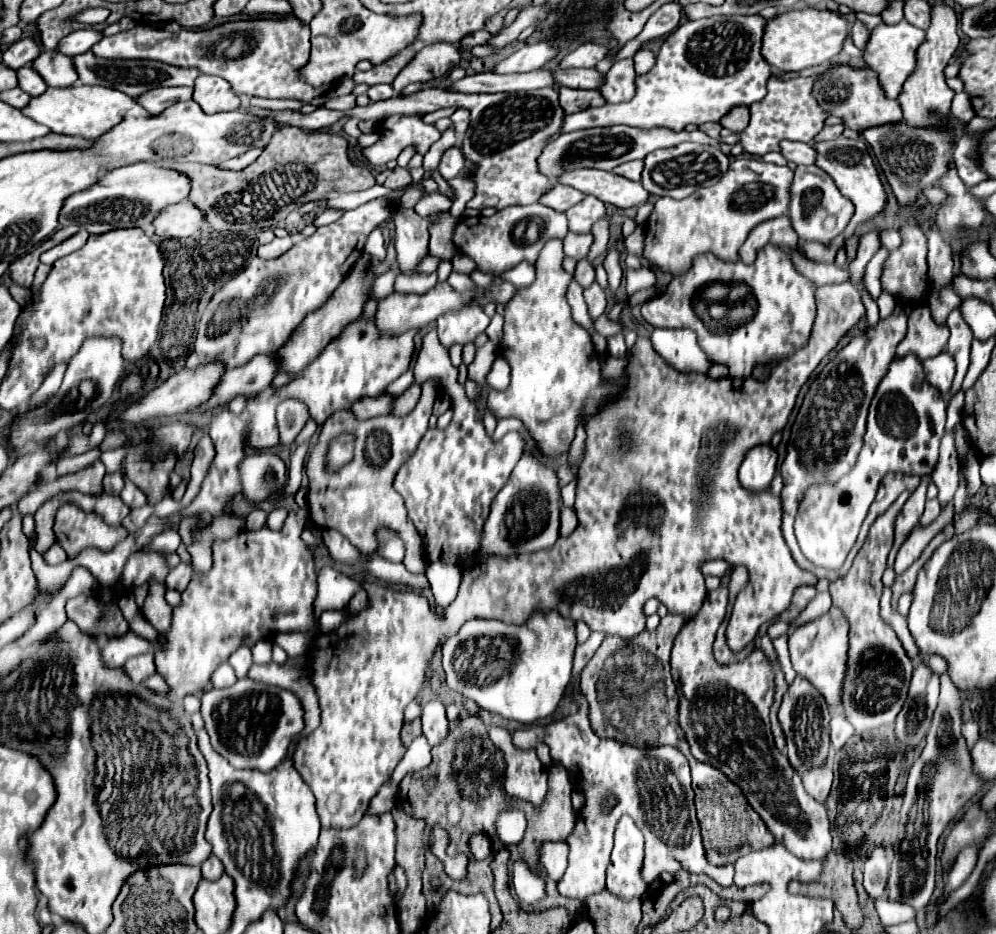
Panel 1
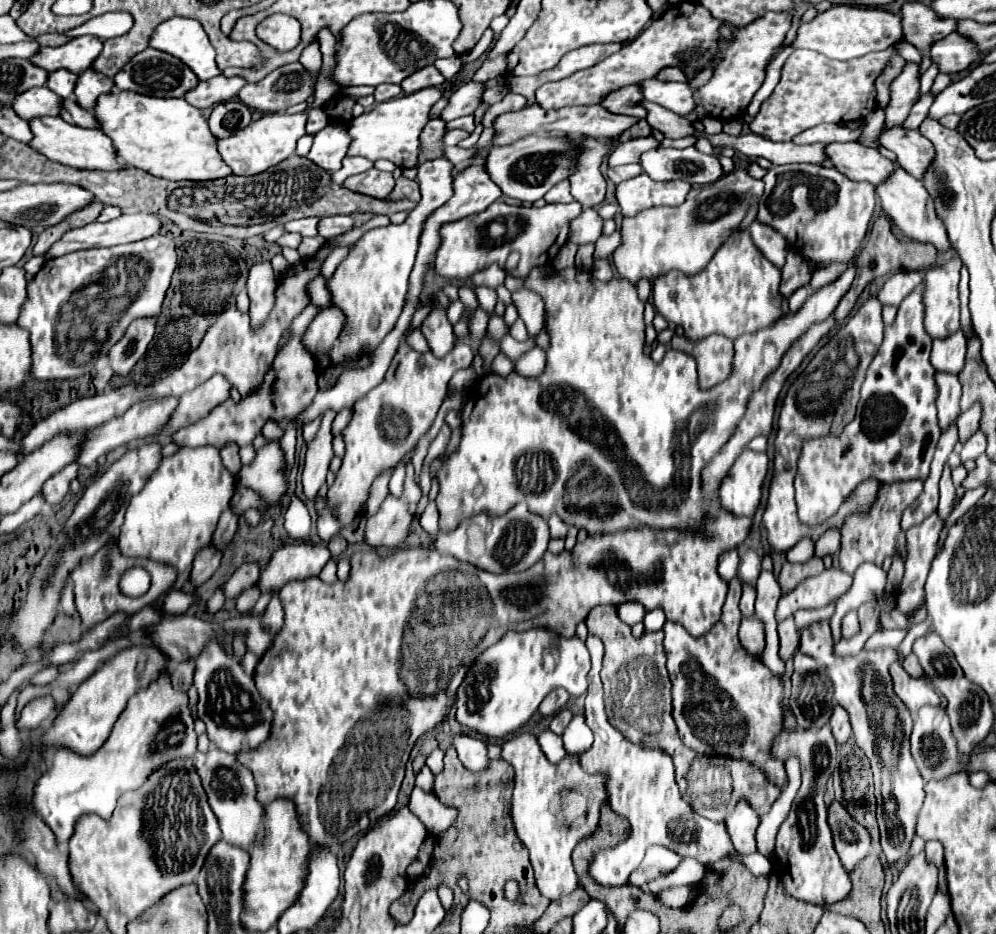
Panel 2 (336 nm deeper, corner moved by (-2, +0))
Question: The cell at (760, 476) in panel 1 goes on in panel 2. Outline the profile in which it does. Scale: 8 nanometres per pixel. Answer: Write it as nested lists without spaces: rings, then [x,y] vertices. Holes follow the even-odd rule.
[[[745,449],[719,485],[719,505],[737,517],[753,517],[767,475],[767,455]]]

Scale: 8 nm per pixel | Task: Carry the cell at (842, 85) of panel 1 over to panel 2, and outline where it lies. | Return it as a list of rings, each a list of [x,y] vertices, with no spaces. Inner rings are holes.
[[[895,127],[891,131],[885,131],[881,135],[881,145],[891,149],[897,155],[899,165],[917,179],[923,179],[935,157],[935,147],[917,129],[911,131]]]

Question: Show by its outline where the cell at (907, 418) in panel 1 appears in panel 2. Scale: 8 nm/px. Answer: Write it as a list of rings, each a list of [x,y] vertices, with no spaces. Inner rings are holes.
[[[923,285],[909,293],[905,301],[899,305],[899,313],[893,325],[885,327],[885,339],[875,355],[871,367],[867,369],[865,383],[861,387],[861,399],[857,405],[857,413],[851,423],[837,435],[817,435],[807,437],[801,443],[801,453],[797,461],[797,475],[795,475],[795,501],[799,509],[799,519],[805,525],[815,525],[827,521],[845,497],[863,481],[863,479],[877,479],[881,483],[899,483],[911,479],[927,479],[929,465],[935,453],[935,445],[939,441],[941,429],[937,423],[937,409],[935,409],[935,369],[929,363],[931,355],[931,337],[923,329]]]

